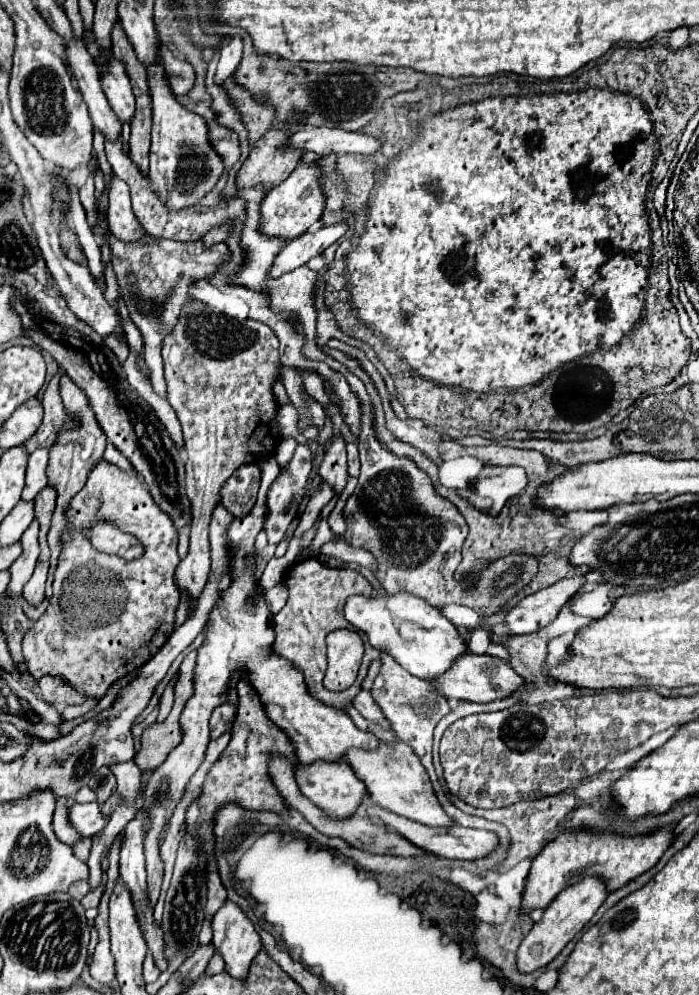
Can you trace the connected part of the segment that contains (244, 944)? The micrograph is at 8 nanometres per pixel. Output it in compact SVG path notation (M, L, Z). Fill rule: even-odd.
M231 901L213 917L213 947L225 961L225 973L235 979L247 979L251 961L261 951L261 939L253 923Z

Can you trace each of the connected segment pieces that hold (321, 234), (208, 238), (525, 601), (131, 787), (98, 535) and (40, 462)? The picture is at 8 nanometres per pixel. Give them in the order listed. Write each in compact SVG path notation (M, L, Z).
M343 223L339 225L331 225L331 227L321 227L317 231L307 231L303 233L303 237L297 237L295 241L287 243L279 255L275 257L271 269L269 269L269 277L277 279L301 265L305 265L311 257L321 255L329 245L333 245L339 237L343 237L343 233L347 231L347 227Z
M227 227L213 229L213 231L209 231L209 233L203 237L203 243L205 243L205 245L215 245L215 243L221 243L223 239L227 239L227 235L229 235L229 229L227 229Z
M585 577L561 579L551 587L545 587L537 593L523 597L515 607L507 611L505 631L507 635L529 635L545 625L549 625L559 609L577 593L577 589L585 583Z
M135 761L129 763L115 763L109 767L113 771L113 775L117 777L117 793L125 799L135 801L137 793L139 793L139 783L141 783L141 771L135 765Z
M99 521L91 529L91 543L95 545L95 549L103 553L115 553L125 561L133 561L143 553L143 545L135 537L125 535L115 525L105 521Z
M37 449L29 455L27 473L25 473L25 489L21 495L23 501L33 501L33 497L39 493L39 489L43 489L49 483L47 475L45 475L47 459L49 459L49 449Z

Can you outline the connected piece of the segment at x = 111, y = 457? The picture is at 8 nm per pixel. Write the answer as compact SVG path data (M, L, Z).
M111 444L106 446L103 458L128 473L137 474L131 463L129 463L128 459Z

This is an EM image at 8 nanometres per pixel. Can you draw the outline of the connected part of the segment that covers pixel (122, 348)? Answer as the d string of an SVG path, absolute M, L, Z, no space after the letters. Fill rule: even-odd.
M108 335L104 343L113 351L119 361L123 364L129 355L129 346L126 341L121 341L116 335Z

